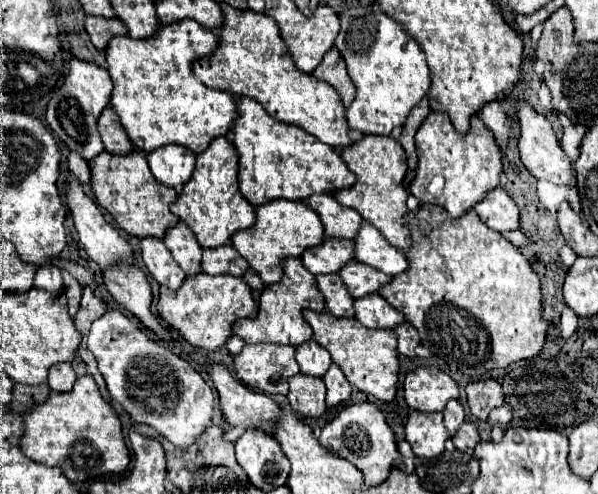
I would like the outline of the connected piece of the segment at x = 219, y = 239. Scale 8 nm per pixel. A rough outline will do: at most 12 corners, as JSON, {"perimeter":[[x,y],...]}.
{"perimeter":[[226,137],[196,157],[170,211],[208,249],[254,225]]}

